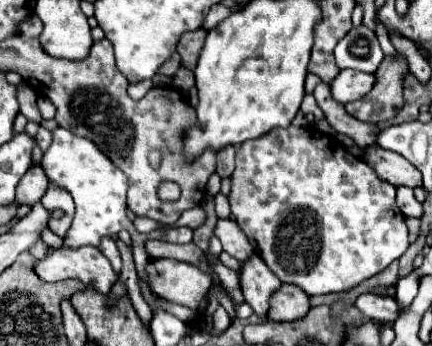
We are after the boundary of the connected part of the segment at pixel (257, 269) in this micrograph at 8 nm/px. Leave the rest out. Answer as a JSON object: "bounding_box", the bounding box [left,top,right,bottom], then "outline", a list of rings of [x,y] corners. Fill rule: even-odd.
{"bounding_box":[240,253,282,317],"outline":[[[252,253],[240,267],[240,289],[244,293],[246,303],[254,309],[256,315],[266,317],[268,303],[272,293],[282,285],[278,277],[266,267],[266,263],[258,257],[258,253]]]}

